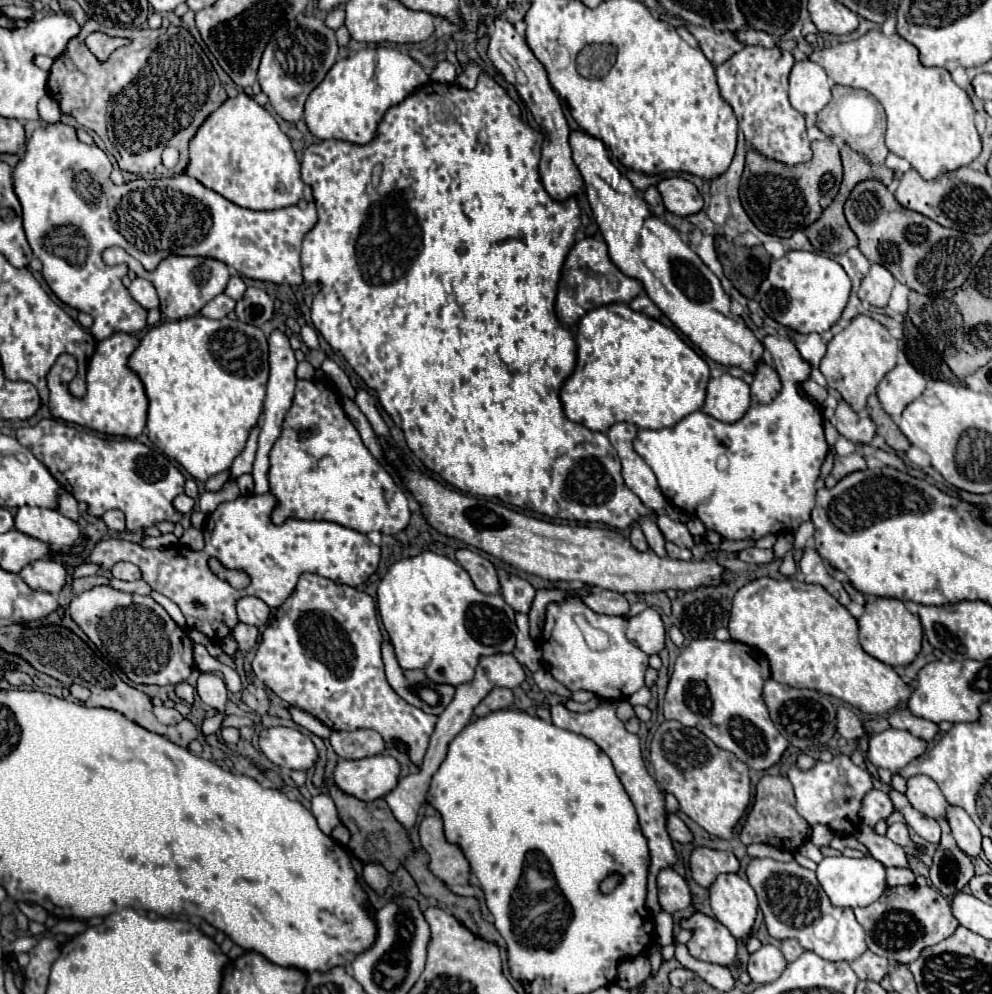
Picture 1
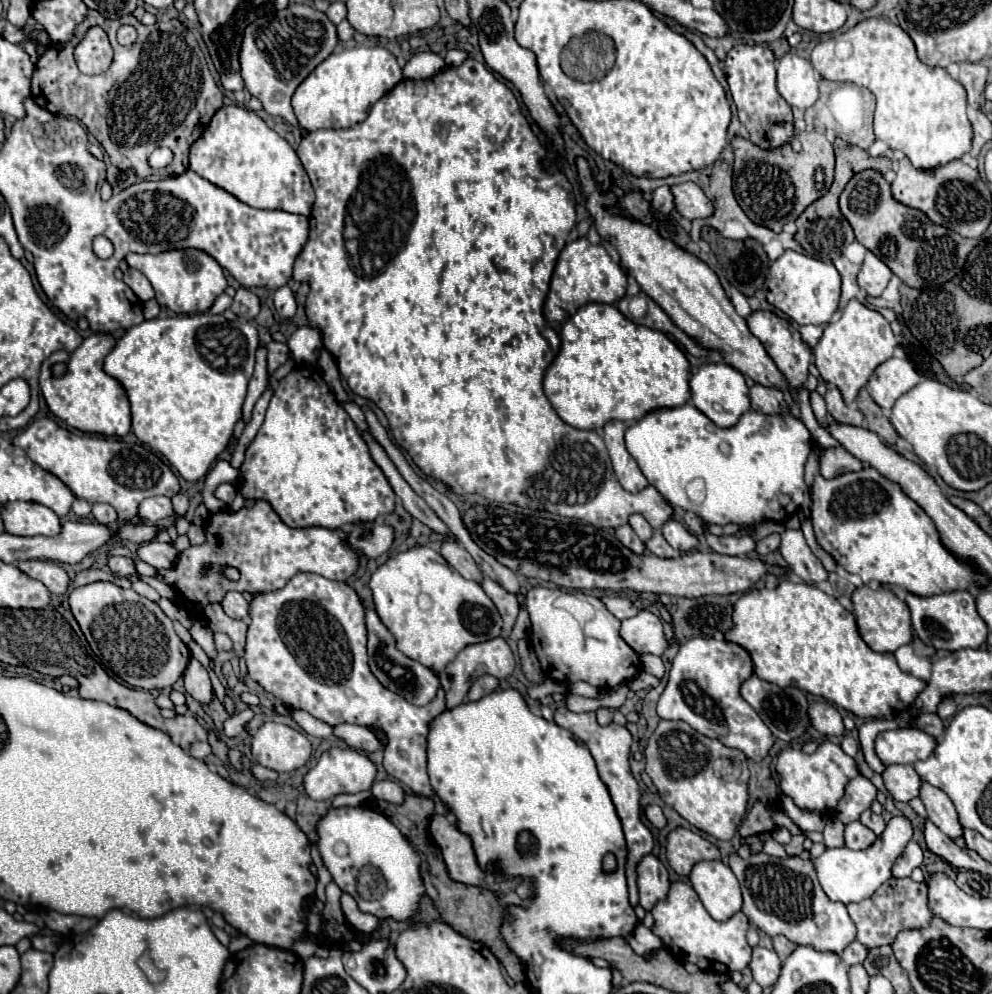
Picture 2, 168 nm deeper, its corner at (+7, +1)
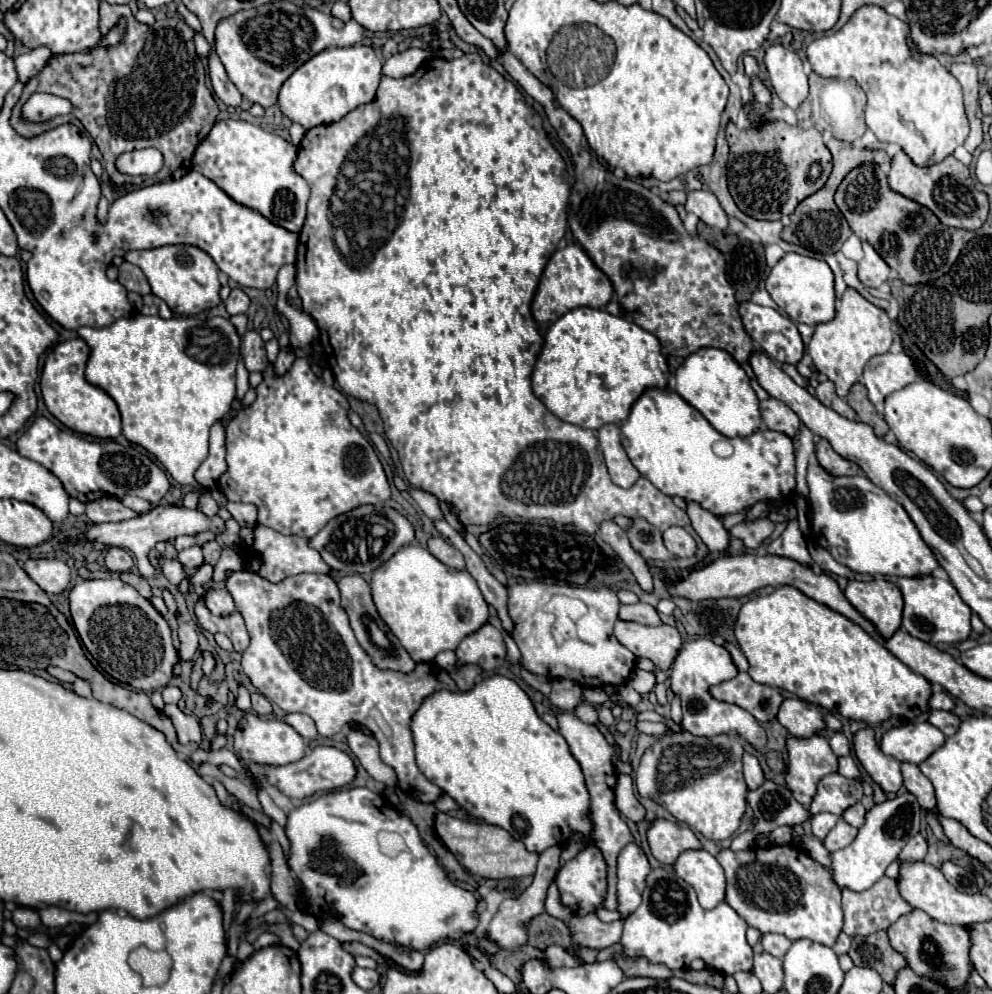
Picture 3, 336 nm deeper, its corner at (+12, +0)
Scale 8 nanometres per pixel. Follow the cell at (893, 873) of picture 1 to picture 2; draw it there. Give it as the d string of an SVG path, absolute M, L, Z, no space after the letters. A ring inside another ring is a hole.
M911 840L905 846L903 854L897 858L897 862L893 866L893 876L895 878L911 876L911 870L917 868L917 866L921 866L921 864L923 864L923 850L921 850L921 846L915 840Z

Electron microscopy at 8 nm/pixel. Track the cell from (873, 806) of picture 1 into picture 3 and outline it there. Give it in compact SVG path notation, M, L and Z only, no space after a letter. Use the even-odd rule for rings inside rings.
M832 773L820 781L816 799L812 799L810 803L810 811L814 815L822 811L842 815L848 807L862 801L862 797L864 797L862 785L856 779L848 779L842 777L840 773Z

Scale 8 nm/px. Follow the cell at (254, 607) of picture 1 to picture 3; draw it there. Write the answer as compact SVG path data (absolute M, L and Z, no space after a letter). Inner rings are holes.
M216 587L210 589L202 595L202 599L206 601L206 607L214 613L214 615L230 615L236 611L234 599L232 595L226 591L226 587Z

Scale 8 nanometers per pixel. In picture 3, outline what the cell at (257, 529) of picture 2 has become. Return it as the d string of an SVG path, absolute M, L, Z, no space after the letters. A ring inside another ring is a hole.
M256 523L254 527L254 543L250 551L252 555L260 557L260 569L256 573L272 583L280 583L286 577L300 575L300 573L330 573L330 567L324 563L320 553L310 547L310 539L298 535L282 535L260 523Z

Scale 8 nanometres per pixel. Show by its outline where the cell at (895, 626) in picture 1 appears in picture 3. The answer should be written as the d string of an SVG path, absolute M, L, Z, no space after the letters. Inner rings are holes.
M884 579L868 583L848 581L844 595L852 607L876 627L876 633L882 639L890 639L900 629L904 603L900 589L894 583Z

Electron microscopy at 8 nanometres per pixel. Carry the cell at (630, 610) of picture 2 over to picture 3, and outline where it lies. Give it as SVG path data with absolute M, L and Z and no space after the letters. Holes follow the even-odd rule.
M636 603L636 605L620 605L618 619L622 621L636 621L642 625L662 625L658 619L658 613L652 605L646 603Z

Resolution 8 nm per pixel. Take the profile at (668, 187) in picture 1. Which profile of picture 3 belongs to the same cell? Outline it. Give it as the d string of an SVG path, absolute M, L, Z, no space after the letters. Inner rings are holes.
M702 189L688 191L688 197L686 197L684 207L686 207L688 213L692 211L696 217L700 217L706 225L726 231L728 217L726 217L724 209L720 207L720 203L718 203L718 199L716 199L714 193L702 191Z

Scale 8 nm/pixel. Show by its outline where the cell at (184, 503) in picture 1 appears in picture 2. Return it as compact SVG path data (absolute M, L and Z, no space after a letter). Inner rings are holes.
M153 496L153 498L145 498L139 506L139 518L147 520L147 522L159 522L165 520L173 514L171 508L171 500L167 496Z

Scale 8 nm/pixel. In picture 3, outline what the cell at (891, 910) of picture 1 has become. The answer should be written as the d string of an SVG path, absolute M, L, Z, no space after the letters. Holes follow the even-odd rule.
M882 877L868 891L862 891L862 893L842 891L842 911L844 911L844 929L842 931L850 937L868 937L880 929L888 929L902 915L908 915L912 907L902 899L898 891L898 881Z

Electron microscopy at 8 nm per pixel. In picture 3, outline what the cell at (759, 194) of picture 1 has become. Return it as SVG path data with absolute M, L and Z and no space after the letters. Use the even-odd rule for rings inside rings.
M768 121L764 127L736 129L728 123L728 187L740 211L760 221L778 221L790 215L800 201L820 191L832 171L832 155L816 129L800 129L784 121Z

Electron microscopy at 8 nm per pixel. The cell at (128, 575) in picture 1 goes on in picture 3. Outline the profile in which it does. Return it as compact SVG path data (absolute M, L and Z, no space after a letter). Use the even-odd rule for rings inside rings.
M110 547L106 553L106 567L114 573L126 573L130 571L130 567L134 565L132 555L126 549L118 549L118 547Z

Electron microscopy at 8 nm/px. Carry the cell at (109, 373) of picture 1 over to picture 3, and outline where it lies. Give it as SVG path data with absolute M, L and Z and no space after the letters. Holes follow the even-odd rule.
M70 339L58 343L48 353L42 367L40 375L42 399L50 409L50 413L58 421L62 421L68 429L100 439L116 439L122 433L118 405L106 391L86 381L84 371L88 357L90 357L90 347L84 339Z

